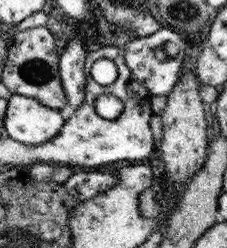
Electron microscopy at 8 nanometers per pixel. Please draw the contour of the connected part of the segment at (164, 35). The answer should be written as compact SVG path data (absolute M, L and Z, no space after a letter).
M163 26L160 30L157 30L154 34L149 34L147 37L143 37L142 39L135 38L134 40L128 42L125 46L125 50L121 50L119 48L118 50L121 52L122 56L124 57L126 64L130 67L133 77L136 77L136 80L140 81L149 90L151 96L168 95L169 92L174 88L174 85L179 81L179 77L181 76L182 64L184 64L184 56L186 56L186 43L184 43L184 39L180 37L179 32L167 28L166 26Z

